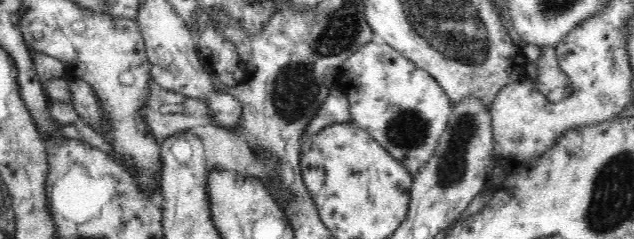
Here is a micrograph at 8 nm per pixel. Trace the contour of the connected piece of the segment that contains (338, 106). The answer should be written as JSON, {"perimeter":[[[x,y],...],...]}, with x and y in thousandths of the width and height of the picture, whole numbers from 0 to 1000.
{"perimeter":[[[522,368],[497,494],[483,527],[479,561],[484,573],[494,569],[514,527],[544,506],[557,506],[549,402],[533,368]]]}

